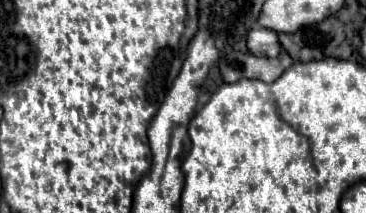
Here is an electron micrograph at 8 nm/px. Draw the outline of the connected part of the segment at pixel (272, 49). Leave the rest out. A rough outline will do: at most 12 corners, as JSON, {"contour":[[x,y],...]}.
{"contour":[[261,26],[247,34],[255,56],[281,52],[277,32]]}

